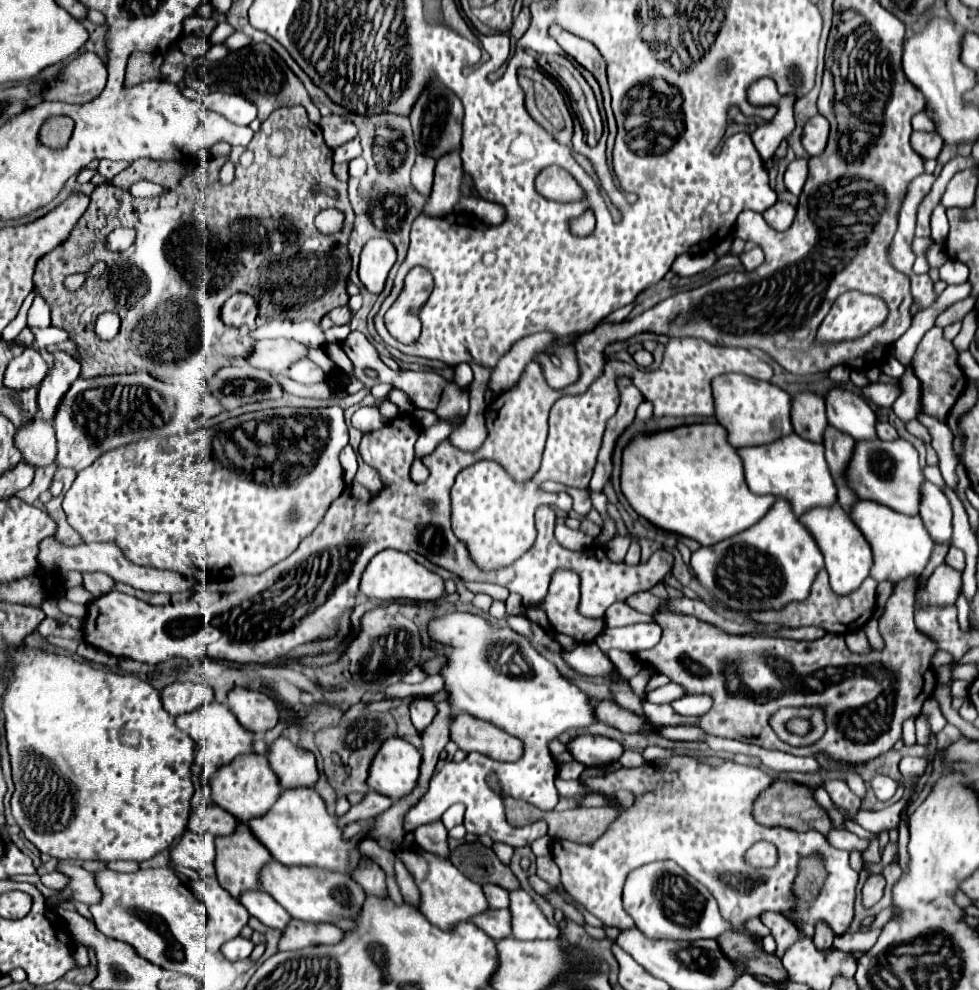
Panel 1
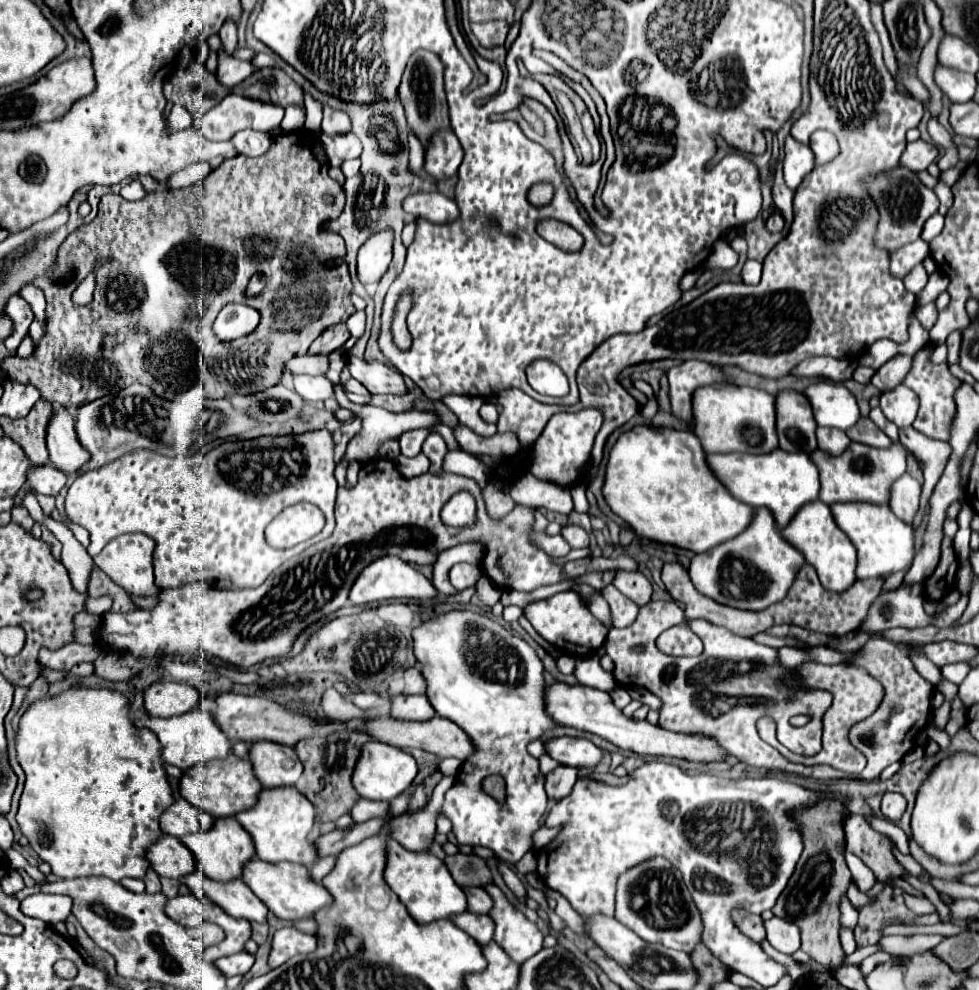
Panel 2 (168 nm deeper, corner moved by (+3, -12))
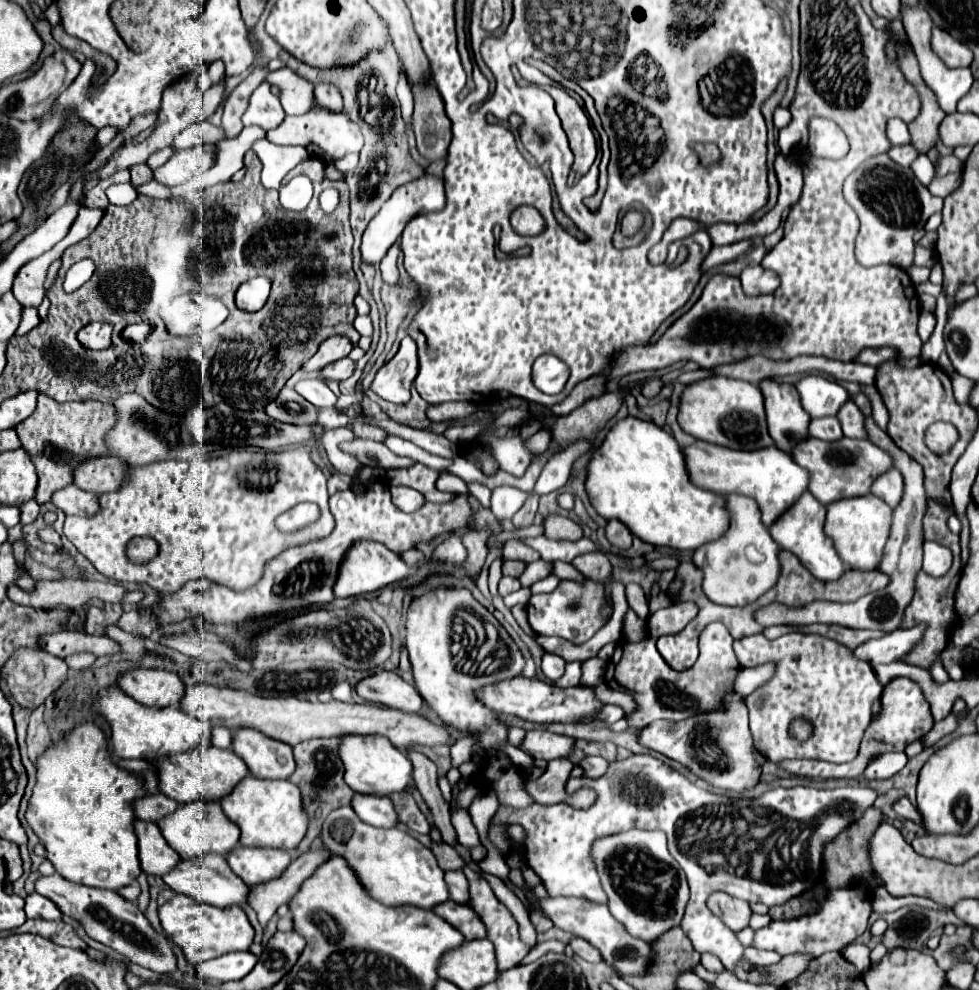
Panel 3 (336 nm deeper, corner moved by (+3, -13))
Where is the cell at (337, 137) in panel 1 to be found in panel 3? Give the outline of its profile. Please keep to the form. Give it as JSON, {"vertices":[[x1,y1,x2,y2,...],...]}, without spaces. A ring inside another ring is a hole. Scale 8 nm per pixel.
{"vertices":[[317,85,315,87,315,103,325,111,343,111,343,101,339,91,333,85]]}

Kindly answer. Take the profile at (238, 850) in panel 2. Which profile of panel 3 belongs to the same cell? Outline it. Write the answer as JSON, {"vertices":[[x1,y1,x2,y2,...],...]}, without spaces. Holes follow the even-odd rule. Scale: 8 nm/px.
{"vertices":[[185,803,181,809,161,819,159,829,165,841,181,855,181,859,193,859,207,853,217,853,227,857,239,845,239,827,227,819,219,803]]}

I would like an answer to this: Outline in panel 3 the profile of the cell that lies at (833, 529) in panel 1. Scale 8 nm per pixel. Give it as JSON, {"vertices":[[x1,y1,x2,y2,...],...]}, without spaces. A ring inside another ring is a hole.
{"vertices":[[805,493,793,507,789,507,789,511,785,511,785,515,781,515,781,519,777,519,777,523,773,523,773,527,769,531,771,531,771,537,777,541,777,545,781,549,797,555,799,561,819,581,837,581,837,579,841,579,841,575,847,569,845,569,845,563,839,557,833,541,825,535,825,513,827,513,825,507,811,493]]}

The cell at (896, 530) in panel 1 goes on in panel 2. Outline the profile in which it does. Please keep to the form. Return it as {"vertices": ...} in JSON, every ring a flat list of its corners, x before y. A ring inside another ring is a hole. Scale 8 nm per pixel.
{"vertices":[[867,502,833,504,831,514,835,524,849,536,857,550,857,578,887,578,911,566,915,556,913,528,901,522,889,506,873,506]]}

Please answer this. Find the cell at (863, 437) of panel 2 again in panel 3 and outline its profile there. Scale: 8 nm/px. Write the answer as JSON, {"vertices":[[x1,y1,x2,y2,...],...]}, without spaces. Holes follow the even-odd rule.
{"vertices":[[847,401,841,407,841,411,837,413,837,419,841,421,841,427,843,427,845,437,869,439,867,429,865,429,865,415,861,413,861,409,853,401]]}

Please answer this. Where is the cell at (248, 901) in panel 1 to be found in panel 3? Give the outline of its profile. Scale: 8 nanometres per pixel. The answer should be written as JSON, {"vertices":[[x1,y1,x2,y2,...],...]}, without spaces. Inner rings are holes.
{"vertices":[[203,855,197,859,183,859,173,871,169,871,163,881,177,893,189,895,199,903,209,903,215,907,233,907,233,905,247,905,249,903,249,887,231,871,221,855]]}

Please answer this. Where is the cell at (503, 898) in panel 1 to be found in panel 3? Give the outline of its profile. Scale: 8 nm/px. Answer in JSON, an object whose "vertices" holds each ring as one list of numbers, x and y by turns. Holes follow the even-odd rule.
{"vertices":[[449,871,445,873,445,881,449,887,449,895,453,901,465,905,469,903,469,887,467,887,467,879,463,875,463,871]]}

